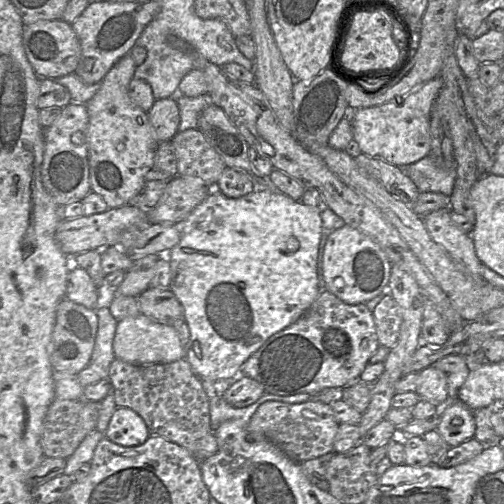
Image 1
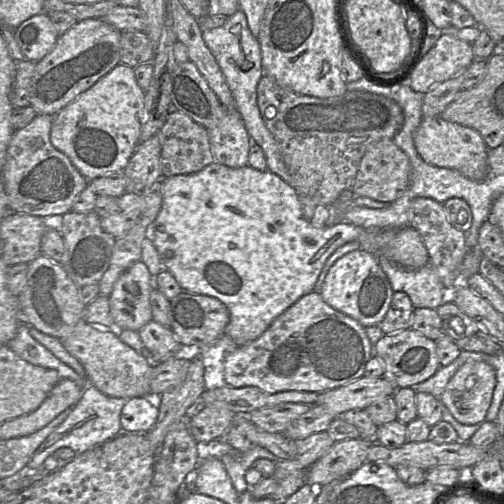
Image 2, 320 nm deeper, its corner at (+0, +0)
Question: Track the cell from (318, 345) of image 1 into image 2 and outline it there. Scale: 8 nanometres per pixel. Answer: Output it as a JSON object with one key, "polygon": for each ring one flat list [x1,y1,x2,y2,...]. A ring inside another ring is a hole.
{"polygon":[[319,292,302,296,279,315,257,339,236,347,225,358,224,379,233,388,257,387,267,393,304,391,322,393,364,376,366,363,374,354,365,327,329,306]]}

